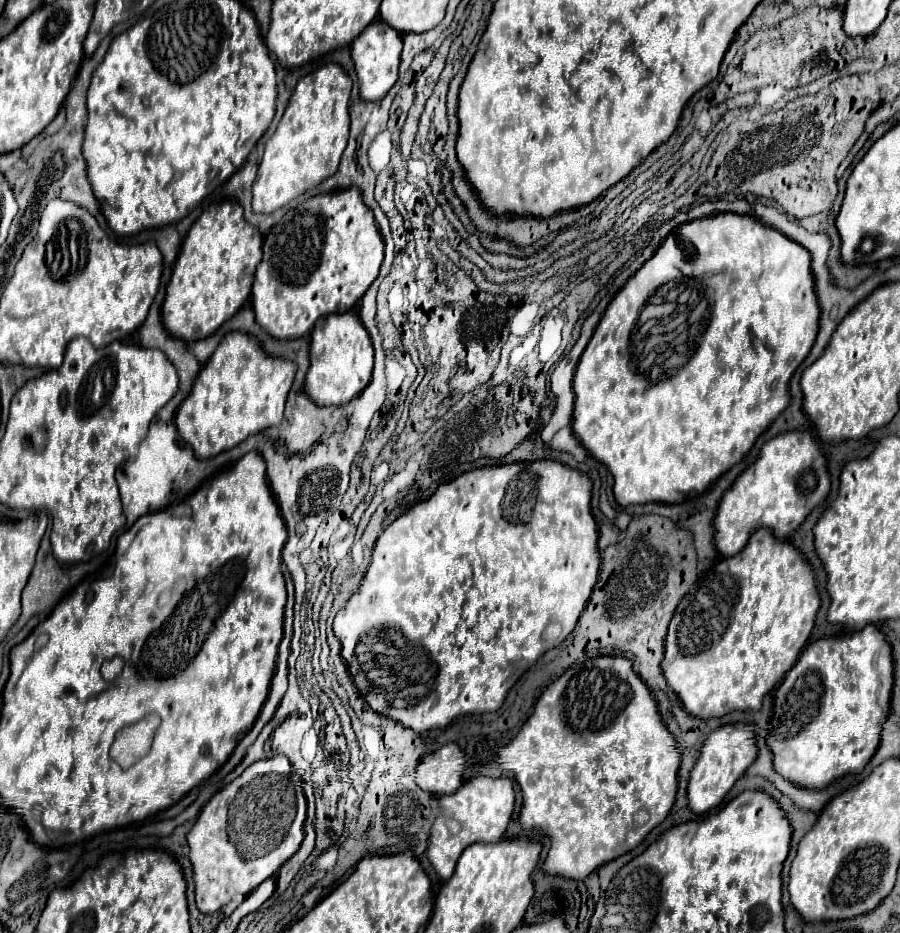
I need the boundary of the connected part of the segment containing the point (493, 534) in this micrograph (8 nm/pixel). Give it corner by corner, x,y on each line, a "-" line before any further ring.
530,461
472,469
450,483
444,483
432,497
414,505
410,511
390,523
376,539
372,551
372,563
348,603
334,617
334,635
342,643
342,657
348,665
348,673
354,679
364,701
380,715
386,715
404,727
414,731
428,731
446,727
454,717
466,713
498,711
504,703
508,689
552,647
560,645
576,627
582,609
586,607
590,593
598,579
600,555
598,555
598,527
590,513
592,481
588,475
570,469
558,461

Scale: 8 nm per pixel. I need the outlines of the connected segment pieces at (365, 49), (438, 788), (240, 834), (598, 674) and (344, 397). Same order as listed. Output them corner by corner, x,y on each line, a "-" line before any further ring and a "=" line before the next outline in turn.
376,19
372,21
354,41
352,41
352,61
360,83
360,97
364,101
378,101
382,99
398,79
398,65
400,65
400,51
402,51
402,35
388,27
388,23
=
448,743
436,753
424,755
416,767
416,785
434,795
454,793
462,785
466,759
462,751
=
282,755
252,763
238,779
218,791
200,811
194,827
188,833
190,863
196,883
196,905
204,913
220,911
234,895
248,895
264,879
276,875
276,871
300,849
304,839
306,821
306,797
300,775
292,769
290,761
=
604,655
604,657
588,659
584,665
568,667
556,681
552,681
542,691
532,715
526,719
526,723
520,727
520,731
514,735
514,739
502,747
496,763
504,771
514,773
516,781
522,789
524,799
522,799
522,811
520,811
520,825
524,829
542,829
550,837
550,849
548,849
548,855
546,855
540,869
548,875
556,875
556,877
564,877
564,879
584,879
592,871
602,867
604,863
608,863
620,855
632,851
634,847
638,847
644,841
644,837
666,819
666,815
672,809
674,799
676,799
680,751
676,749
676,741
674,741
672,733
664,727
664,723
660,719
660,713
658,713
658,707
656,707
652,693
642,683
642,679
634,673
632,661
626,657
606,657
=
354,311
326,315
318,319
310,335
310,367
304,379
304,391
316,405
346,405
348,399
360,395
370,383
372,365
374,351
360,317

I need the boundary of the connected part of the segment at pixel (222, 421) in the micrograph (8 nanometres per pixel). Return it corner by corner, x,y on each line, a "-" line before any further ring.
228,333
198,373
190,395
178,407
174,421
180,437
194,449
198,459
212,459
222,451
234,449
246,437
278,425
294,373
296,363
268,357
252,335

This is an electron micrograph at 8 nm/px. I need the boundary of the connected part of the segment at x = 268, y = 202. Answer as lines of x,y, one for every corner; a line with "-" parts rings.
334,63
324,65
300,79
276,133
266,143
252,185
254,213
274,213
276,209
284,207
292,199
304,195
308,189
314,189
336,173
348,141
350,89
352,83
346,71

